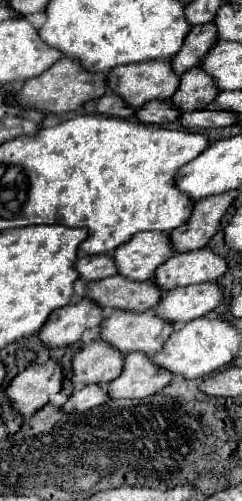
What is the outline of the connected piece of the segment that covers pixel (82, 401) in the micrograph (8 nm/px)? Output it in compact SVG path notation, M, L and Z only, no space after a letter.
M86 385L80 391L74 391L74 395L66 401L66 411L86 411L92 407L98 407L110 399L108 391L102 385Z

